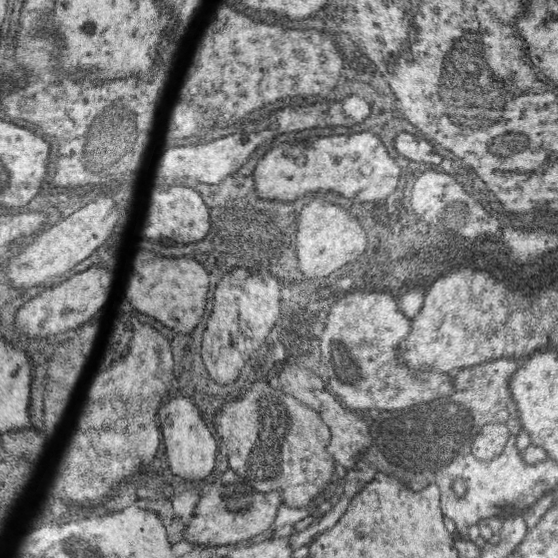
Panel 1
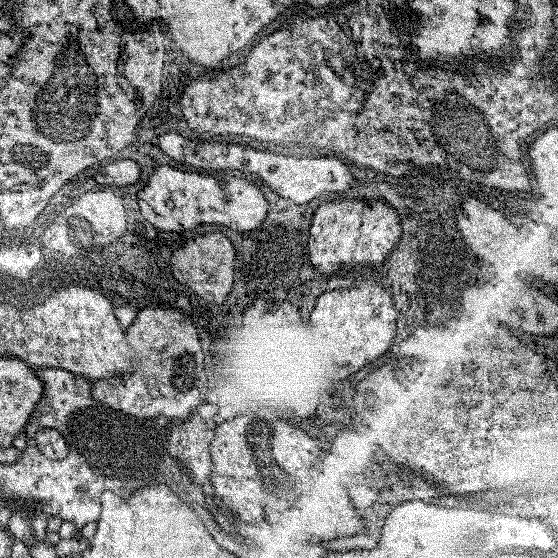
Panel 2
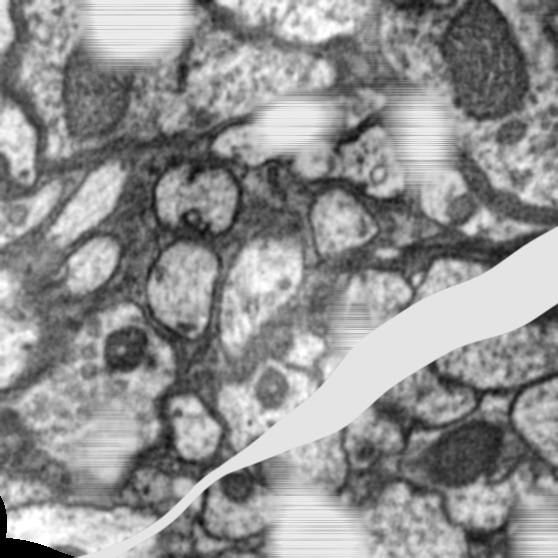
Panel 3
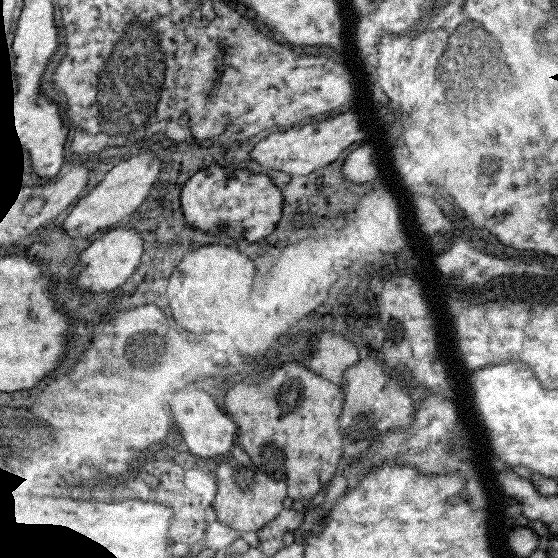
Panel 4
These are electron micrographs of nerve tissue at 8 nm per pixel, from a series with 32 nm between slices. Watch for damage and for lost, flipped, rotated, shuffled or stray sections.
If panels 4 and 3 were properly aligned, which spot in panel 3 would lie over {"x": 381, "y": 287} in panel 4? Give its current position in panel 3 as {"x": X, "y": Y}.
{"x": 347, "y": 279}

